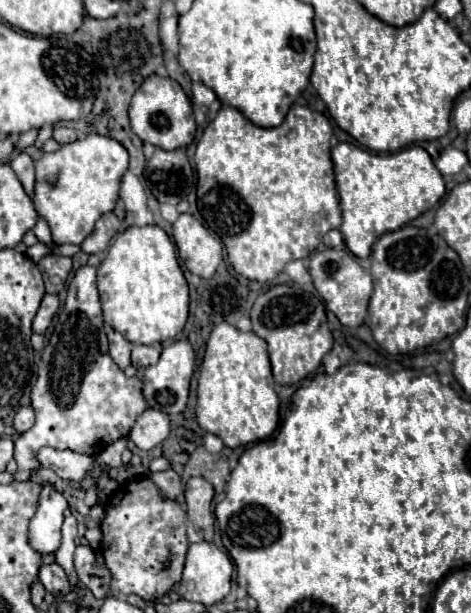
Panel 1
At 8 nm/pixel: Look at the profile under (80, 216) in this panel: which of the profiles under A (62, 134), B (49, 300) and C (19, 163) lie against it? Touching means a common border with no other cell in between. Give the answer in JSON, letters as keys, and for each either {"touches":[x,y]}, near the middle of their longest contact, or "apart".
{"A":{"touches":[71,141]},"B":"apart","C":{"touches":[35,178]}}

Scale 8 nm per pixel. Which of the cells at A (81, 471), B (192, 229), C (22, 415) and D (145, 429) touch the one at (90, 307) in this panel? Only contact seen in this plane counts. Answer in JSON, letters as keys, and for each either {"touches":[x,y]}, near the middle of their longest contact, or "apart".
{"A":{"touches":[59,450]},"B":"apart","C":{"touches":[32,424]},"D":{"touches":[134,423]}}

